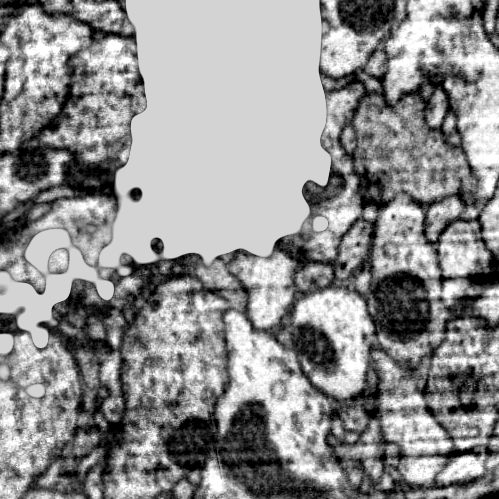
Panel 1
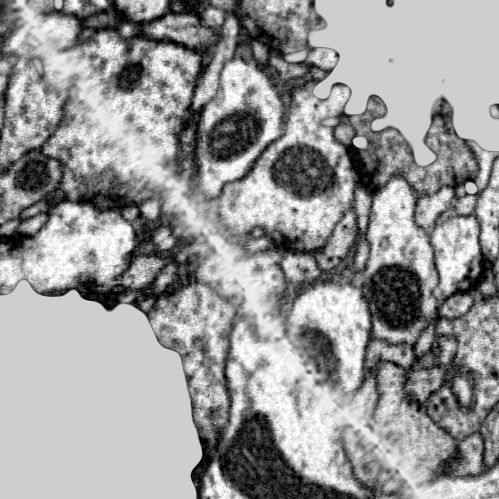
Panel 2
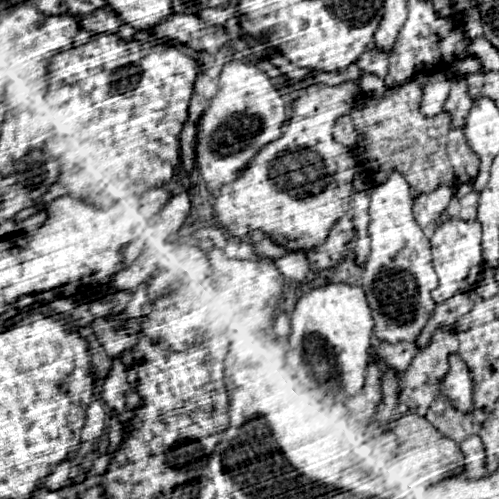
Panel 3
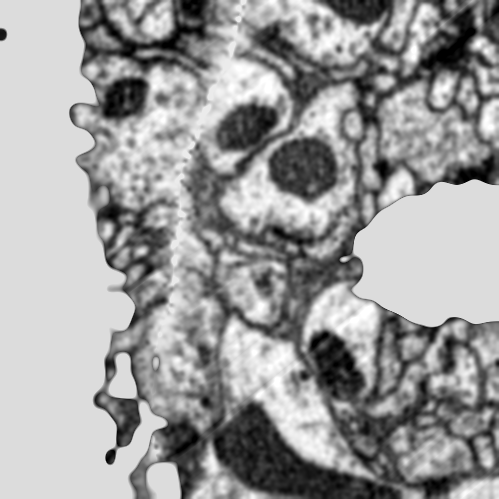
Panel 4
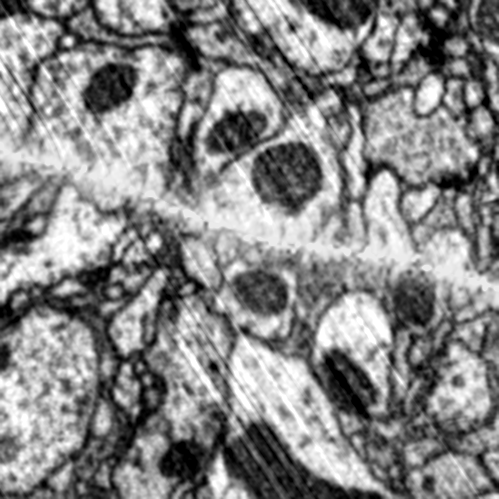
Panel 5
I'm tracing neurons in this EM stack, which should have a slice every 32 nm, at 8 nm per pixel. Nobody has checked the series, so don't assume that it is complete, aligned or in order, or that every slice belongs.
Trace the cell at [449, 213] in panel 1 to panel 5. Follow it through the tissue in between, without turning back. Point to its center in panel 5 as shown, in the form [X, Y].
[416, 202]

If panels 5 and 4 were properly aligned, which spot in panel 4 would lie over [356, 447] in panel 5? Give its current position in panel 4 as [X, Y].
[346, 433]

